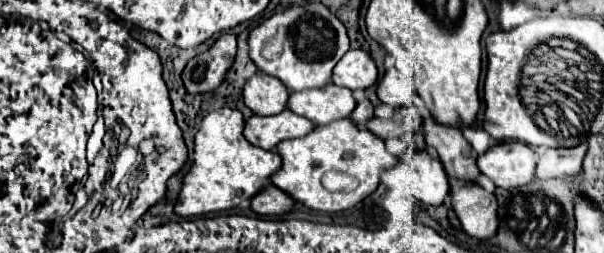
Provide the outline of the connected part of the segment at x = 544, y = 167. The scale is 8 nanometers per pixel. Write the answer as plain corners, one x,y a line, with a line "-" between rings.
587,144
573,146
573,148
547,148
537,162
535,176
541,180
571,176
581,170
585,152
587,152

